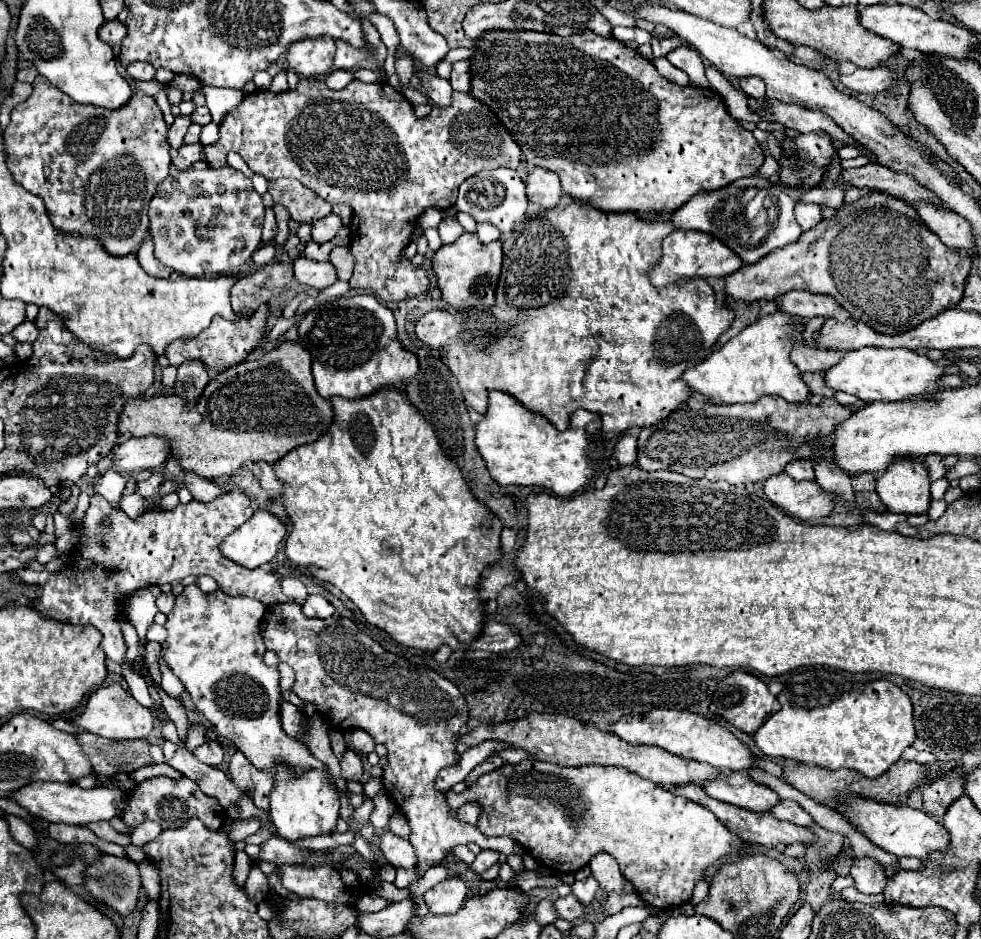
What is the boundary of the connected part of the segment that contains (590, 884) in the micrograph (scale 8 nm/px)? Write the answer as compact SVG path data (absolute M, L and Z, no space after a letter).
M588 876L586 880L574 882L574 886L572 886L572 894L574 894L574 896L578 898L578 902L582 902L582 904L590 904L590 902L594 900L596 890L598 890L598 882L596 882L592 876Z

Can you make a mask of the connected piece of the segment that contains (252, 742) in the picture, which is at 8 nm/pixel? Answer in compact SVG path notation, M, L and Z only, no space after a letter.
M196 584L184 586L182 594L176 596L174 610L168 614L168 620L164 624L168 630L168 638L162 642L164 662L178 676L178 680L186 686L196 710L204 714L206 720L212 724L212 728L222 738L232 742L256 768L270 768L270 772L276 774L276 766L284 766L288 768L292 778L308 770L328 772L328 766L322 764L318 758L314 758L306 744L282 732L280 670L264 664L262 654L266 646L262 642L262 636L258 634L258 624L264 612L266 612L266 606L262 602L246 598L246 596L228 596L222 590L214 590L206 594Z

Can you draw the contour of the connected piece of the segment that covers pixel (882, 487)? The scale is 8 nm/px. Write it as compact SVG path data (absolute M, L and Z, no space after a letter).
M894 460L876 480L876 492L894 514L926 514L930 506L930 480L920 460Z

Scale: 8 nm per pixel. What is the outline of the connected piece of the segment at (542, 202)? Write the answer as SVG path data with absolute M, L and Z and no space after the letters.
M532 168L526 178L526 196L542 208L554 208L560 202L560 178L544 168Z

